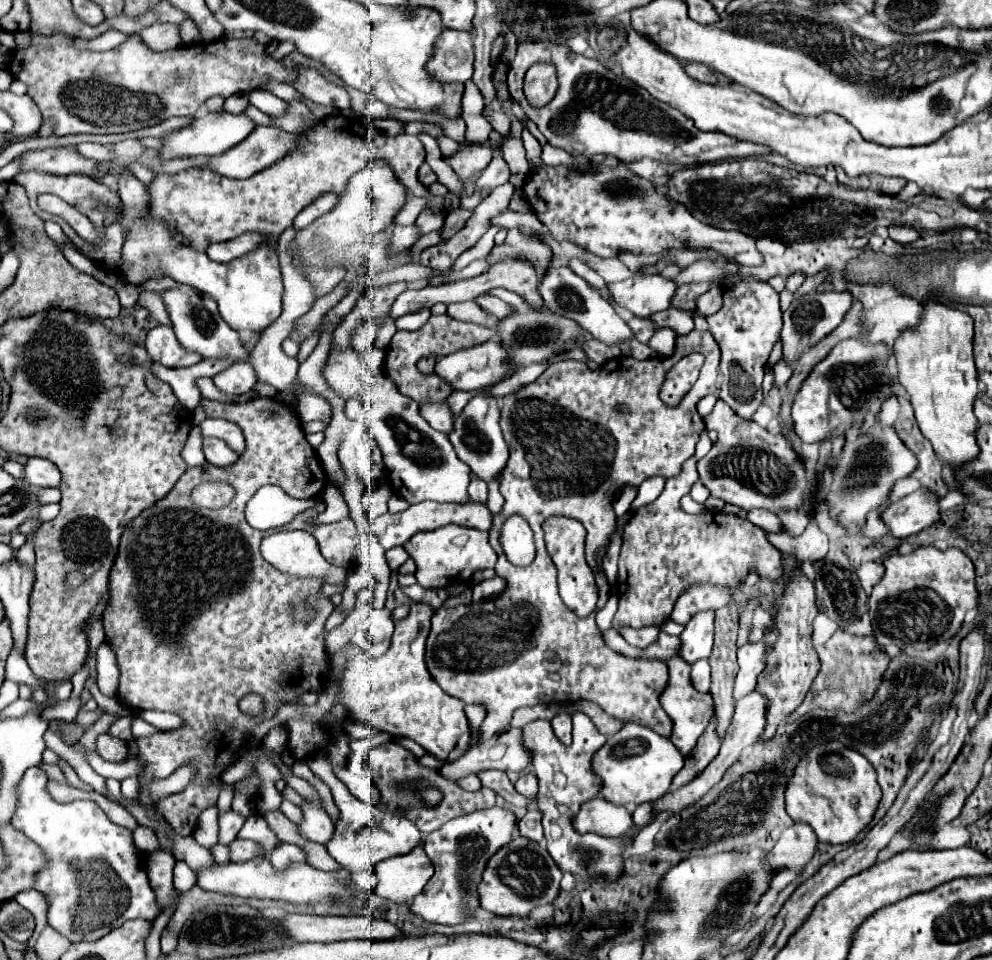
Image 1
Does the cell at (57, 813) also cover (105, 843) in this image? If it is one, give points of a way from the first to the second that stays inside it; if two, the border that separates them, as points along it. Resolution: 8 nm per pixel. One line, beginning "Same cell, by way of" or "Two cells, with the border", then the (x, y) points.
Same cell, by way of (80, 839)

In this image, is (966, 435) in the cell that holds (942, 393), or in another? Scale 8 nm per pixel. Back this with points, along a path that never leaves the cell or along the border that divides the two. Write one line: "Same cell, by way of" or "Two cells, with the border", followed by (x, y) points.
Same cell, by way of (956, 418)

